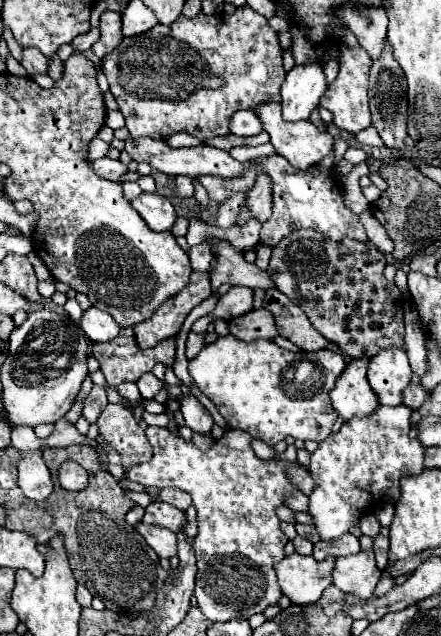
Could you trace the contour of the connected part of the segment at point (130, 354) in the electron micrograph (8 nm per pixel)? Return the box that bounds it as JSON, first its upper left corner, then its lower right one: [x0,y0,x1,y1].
[92,336,176,386]

